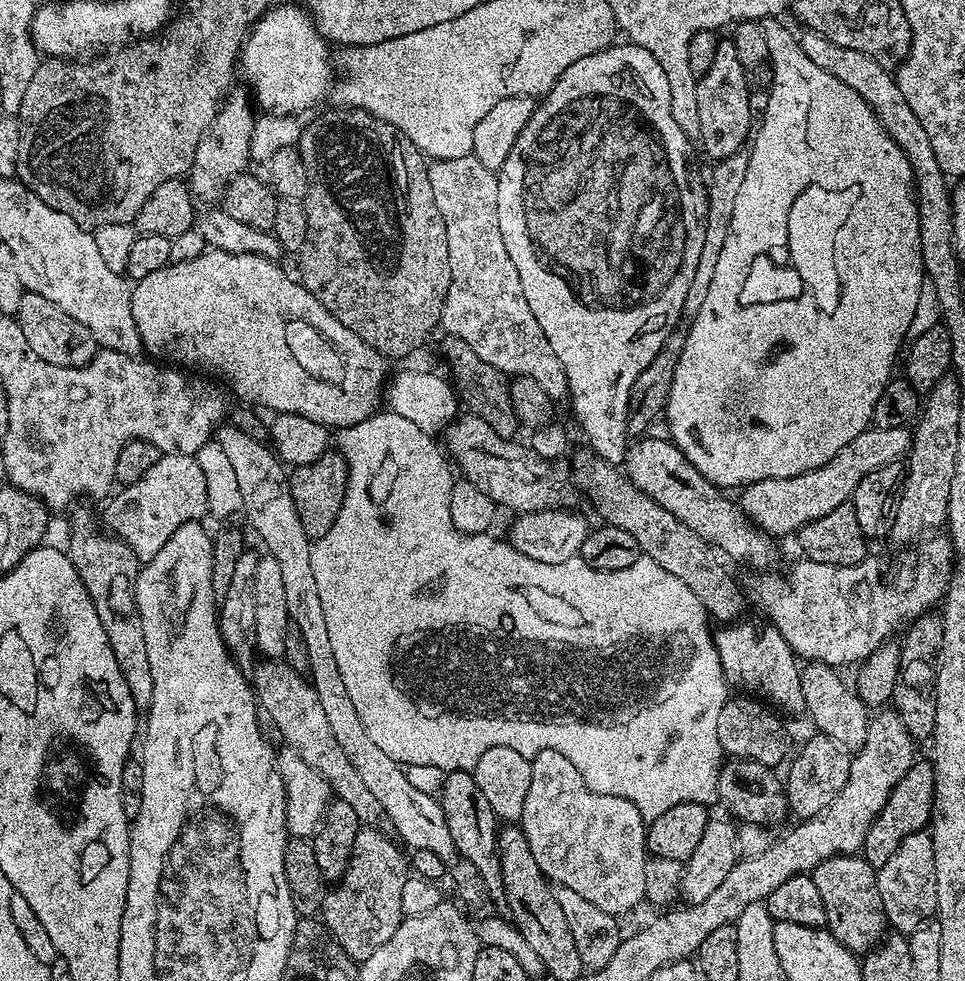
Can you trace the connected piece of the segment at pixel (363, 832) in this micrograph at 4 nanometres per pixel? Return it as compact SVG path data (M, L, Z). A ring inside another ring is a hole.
M361 827L356 845L352 847L352 861L338 883L323 893L318 909L319 919L354 962L370 958L370 954L374 954L382 942L390 942L394 930L398 930L402 919L402 886L406 886L410 875L409 861L405 853L404 856L400 853L401 845L391 835L383 836L378 829Z

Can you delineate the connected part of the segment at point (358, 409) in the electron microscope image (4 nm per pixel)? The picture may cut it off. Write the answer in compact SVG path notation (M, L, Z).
M207 250L192 261L170 263L162 270L154 270L154 274L146 274L146 278L135 281L132 288L134 326L138 326L143 351L157 361L167 362L169 365L179 366L181 369L191 370L193 373L203 374L208 378L215 378L221 385L228 384L227 391L229 393L232 391L240 399L237 401L248 406L255 406L260 410L269 408L269 413L272 414L281 412L298 414L302 418L310 418L310 422L318 422L329 430L349 428L370 418L381 407L382 397L386 392L386 377L389 372L387 366L384 365L387 364L385 356L366 342L362 342L362 338L358 338L354 330L346 330L346 326L342 326L342 322L338 322L338 318L334 318L334 314L330 314L330 310L326 310L326 306L322 306L322 302L318 302L318 298L314 298L314 294L310 294L310 290L306 290L299 279L292 277L291 280L279 268L280 266L277 261L267 260L264 256L257 256L254 252Z

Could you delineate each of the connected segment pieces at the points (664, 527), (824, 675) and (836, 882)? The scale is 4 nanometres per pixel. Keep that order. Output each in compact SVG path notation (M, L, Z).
M587 447L584 448L578 449L573 454L570 476L575 487L579 491L581 488L588 495L589 502L600 511L600 516L604 519L601 521L607 527L626 530L626 534L630 534L634 537L634 542L638 542L643 555L658 562L658 566L662 566L662 570L670 570L670 574L674 574L674 578L686 582L686 586L690 586L690 590L694 590L694 594L702 602L702 606L708 611L709 617L713 621L721 620L719 623L724 626L737 623L743 617L740 615L744 612L746 596L741 585L739 588L735 578L728 573L727 566L729 567L729 565L722 559L721 553L702 538L698 538L698 534L694 534L694 530L690 530L690 526L686 526L686 522L678 522L678 518L674 518L674 514L670 514L670 510L662 510L662 506L658 506L658 502L654 502L654 498L642 494L642 490L638 490L638 486L634 486L634 482L630 482L617 465L608 463L605 457L596 455Z
M808 662L801 667L800 681L806 716L816 723L814 728L817 733L824 733L845 750L859 750L866 742L870 727L870 708L849 685L848 688L844 685L843 678L836 672L839 671L831 664Z
M863 855L826 858L810 873L814 886L822 893L826 905L826 928L842 946L857 954L867 954L884 939L889 927L882 906L882 894L878 894L877 869L871 868Z

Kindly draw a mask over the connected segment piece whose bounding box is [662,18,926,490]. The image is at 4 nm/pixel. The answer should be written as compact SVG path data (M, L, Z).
M769 18L763 21L763 25L764 33L768 39L767 63L771 65L773 72L773 82L766 92L768 105L764 108L764 117L761 120L759 117L758 127L755 129L754 139L750 144L746 178L738 190L738 199L734 201L734 214L730 218L730 230L726 234L726 246L722 246L722 254L718 254L718 267L714 270L714 278L710 282L710 291L706 293L706 302L702 302L702 310L698 310L698 314L687 325L686 346L682 346L678 366L674 366L674 382L670 382L670 394L667 402L664 403L662 413L663 419L668 419L669 433L667 432L667 435L672 443L678 446L678 450L682 450L682 454L686 454L690 466L694 466L694 470L698 470L698 474L702 474L702 478L706 478L721 490L732 490L728 488L740 490L766 478L790 478L814 470L818 466L830 462L830 458L834 458L834 454L838 454L842 450L842 446L846 446L846 442L854 442L854 438L858 438L858 434L866 431L872 424L874 406L878 402L882 390L886 390L889 380L893 379L892 367L895 364L897 367L898 357L909 339L908 331L911 330L912 323L916 320L916 311L920 308L920 291L926 288L922 242L920 241L920 223L918 222L918 210L916 209L916 198L912 183L912 167L906 158L906 154L902 154L898 142L894 142L894 138L890 138L890 134L880 125L878 118L870 110L870 106L866 102L862 102L862 98L858 98L858 94L854 94L854 90L850 90L850 86L846 86L846 82L838 82L838 78L834 78L834 74L826 74L826 70L814 66L814 62L810 62L810 58L806 58L806 53L802 51L797 33L787 23L776 18Z

